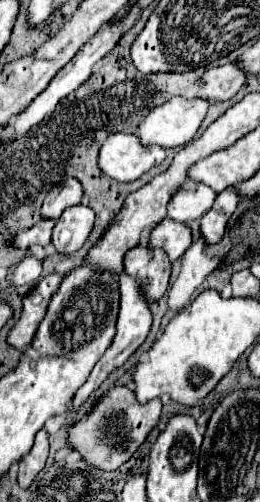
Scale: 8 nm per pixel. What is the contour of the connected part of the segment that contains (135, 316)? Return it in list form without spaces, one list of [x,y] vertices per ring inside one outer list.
[[[121,273],[121,303],[119,303],[119,317],[117,317],[117,333],[113,337],[113,343],[109,345],[109,349],[103,353],[103,357],[97,361],[97,365],[93,367],[89,379],[77,389],[77,393],[73,395],[71,401],[71,415],[77,415],[79,407],[85,403],[85,399],[117,369],[121,367],[137,349],[139,345],[145,341],[147,333],[151,329],[151,311],[147,307],[147,301],[139,289],[139,281],[135,281],[133,277],[127,277],[125,273]]]

